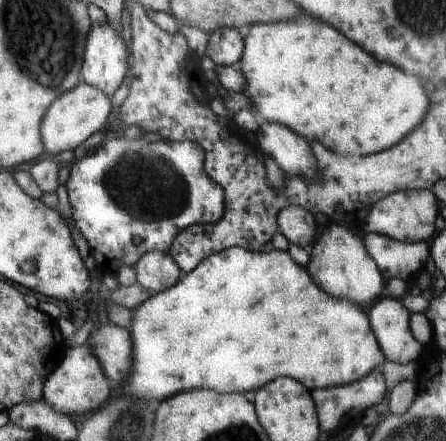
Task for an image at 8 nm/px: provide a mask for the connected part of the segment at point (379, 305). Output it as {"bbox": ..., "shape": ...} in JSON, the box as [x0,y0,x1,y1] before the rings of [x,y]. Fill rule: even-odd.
{"bbox":[368,295,423,364],"shape":[[[384,295],[368,308],[368,313],[385,358],[399,364],[418,360],[423,345],[409,330],[409,312],[401,300]]]}

